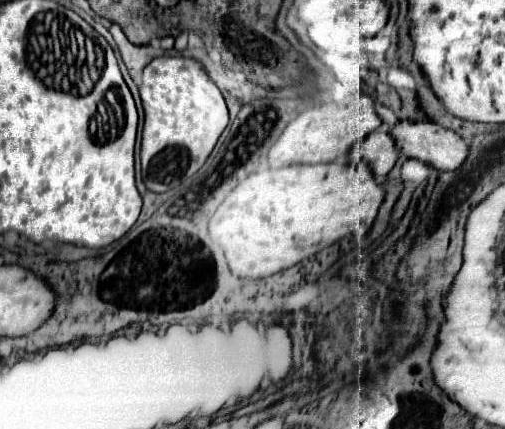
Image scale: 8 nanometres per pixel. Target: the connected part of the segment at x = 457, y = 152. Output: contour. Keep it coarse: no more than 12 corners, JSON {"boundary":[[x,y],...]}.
{"boundary":[[403,122],[399,152],[433,168],[457,170],[469,144],[435,122]]}

